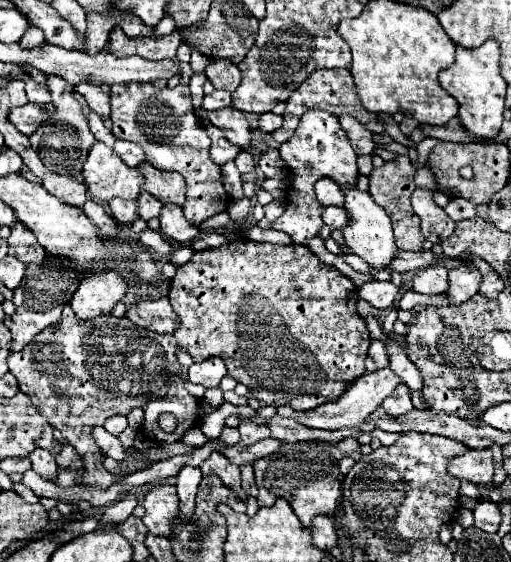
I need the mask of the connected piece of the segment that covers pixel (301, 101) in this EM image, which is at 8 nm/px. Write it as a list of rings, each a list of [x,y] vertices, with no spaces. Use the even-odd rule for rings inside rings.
[[[320,69],[320,71],[314,71],[292,95],[290,99],[286,101],[286,111],[284,111],[284,125],[280,129],[276,129],[272,133],[272,137],[278,141],[278,143],[284,143],[292,137],[292,133],[296,131],[298,127],[298,121],[300,117],[310,111],[310,109],[320,109],[320,111],[328,111],[336,117],[348,113],[352,117],[356,117],[362,125],[368,125],[368,129],[372,133],[382,133],[382,123],[370,113],[364,109],[364,105],[360,103],[360,97],[358,97],[358,91],[356,91],[356,85],[354,85],[354,79],[350,75],[348,69]]]

